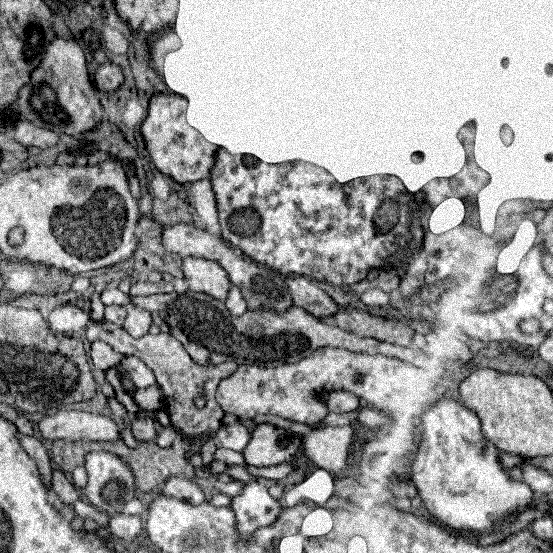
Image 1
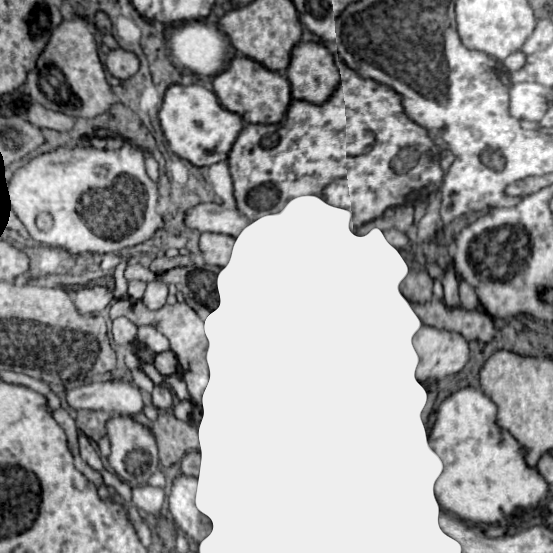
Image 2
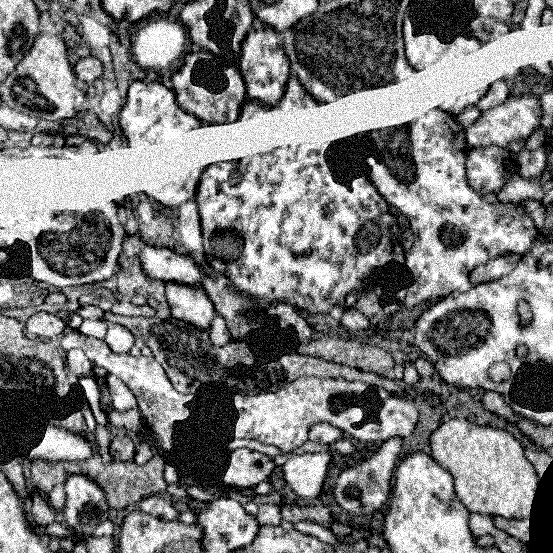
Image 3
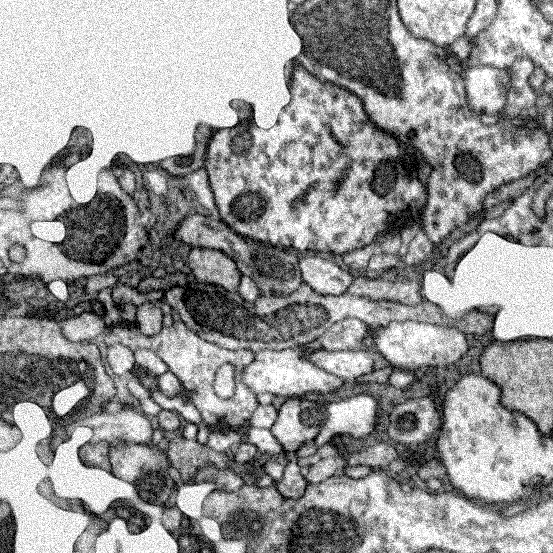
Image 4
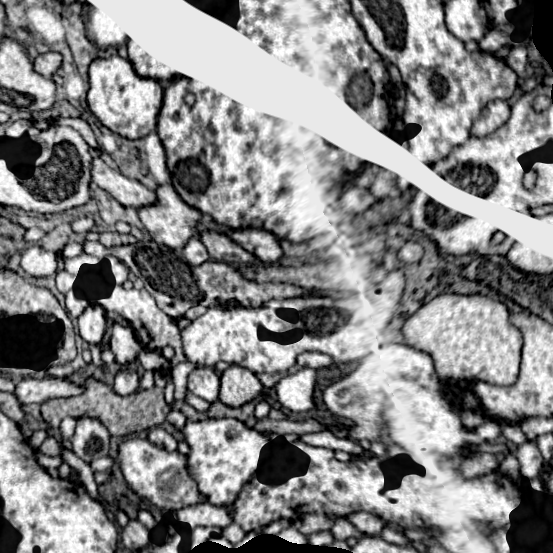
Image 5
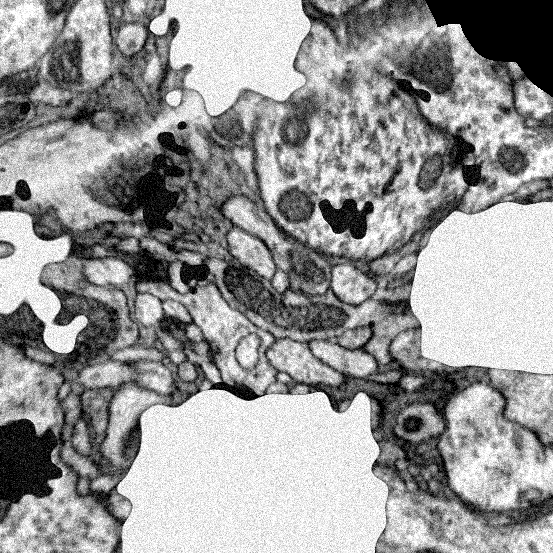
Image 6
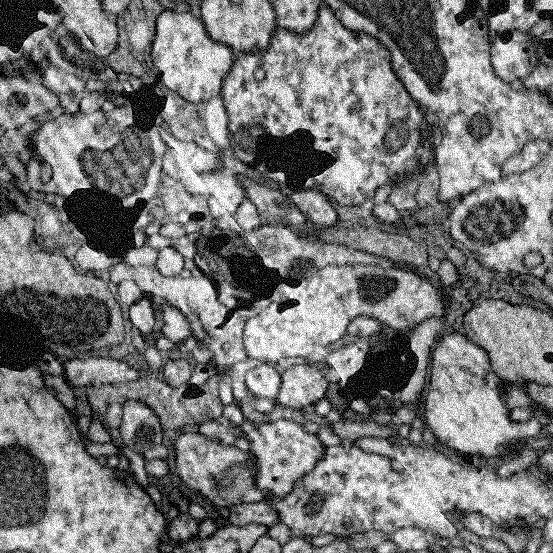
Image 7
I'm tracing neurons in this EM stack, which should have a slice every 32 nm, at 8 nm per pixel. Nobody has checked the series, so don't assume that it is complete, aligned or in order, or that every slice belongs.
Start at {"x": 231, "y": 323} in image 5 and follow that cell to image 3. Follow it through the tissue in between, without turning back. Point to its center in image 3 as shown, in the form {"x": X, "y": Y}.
{"x": 282, "y": 419}

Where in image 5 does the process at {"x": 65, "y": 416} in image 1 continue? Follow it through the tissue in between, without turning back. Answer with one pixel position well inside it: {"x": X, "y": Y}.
{"x": 29, "y": 392}

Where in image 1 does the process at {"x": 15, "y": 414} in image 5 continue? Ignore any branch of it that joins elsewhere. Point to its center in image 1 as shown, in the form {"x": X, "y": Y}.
{"x": 33, "y": 447}

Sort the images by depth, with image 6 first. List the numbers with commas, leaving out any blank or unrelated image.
6, 4, 2, 1, 3, 7, 5

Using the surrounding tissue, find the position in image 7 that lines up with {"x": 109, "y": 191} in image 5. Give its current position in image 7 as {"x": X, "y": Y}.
{"x": 177, "y": 179}

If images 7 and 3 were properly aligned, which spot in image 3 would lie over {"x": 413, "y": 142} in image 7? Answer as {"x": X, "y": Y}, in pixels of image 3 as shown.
{"x": 383, "y": 245}

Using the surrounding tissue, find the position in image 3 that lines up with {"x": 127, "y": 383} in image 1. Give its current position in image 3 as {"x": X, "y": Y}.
{"x": 105, "y": 399}

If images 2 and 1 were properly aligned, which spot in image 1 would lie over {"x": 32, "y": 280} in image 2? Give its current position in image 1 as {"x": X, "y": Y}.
{"x": 4, "y": 299}

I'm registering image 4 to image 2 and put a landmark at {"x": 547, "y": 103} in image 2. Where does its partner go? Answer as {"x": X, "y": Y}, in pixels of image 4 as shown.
{"x": 504, "y": 88}

